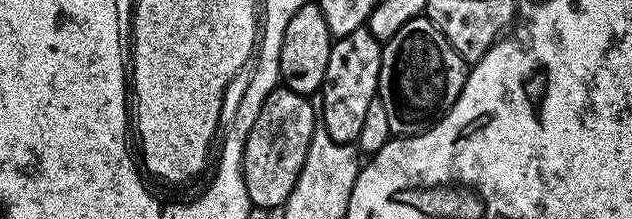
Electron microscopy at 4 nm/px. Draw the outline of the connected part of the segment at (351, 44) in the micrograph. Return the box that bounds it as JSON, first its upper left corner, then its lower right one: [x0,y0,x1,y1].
[320,27,383,144]

